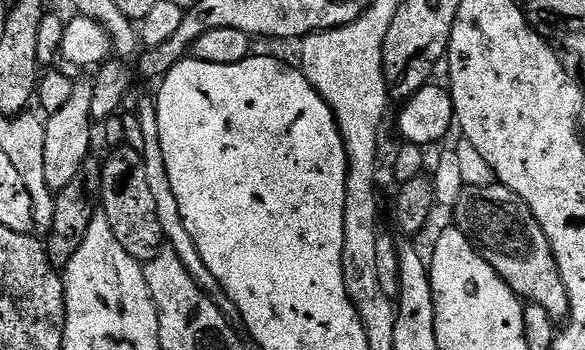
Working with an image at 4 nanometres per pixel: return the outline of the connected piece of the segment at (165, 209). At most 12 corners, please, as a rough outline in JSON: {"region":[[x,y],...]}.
{"region":[[155,100],[137,108],[145,175],[164,241],[208,294],[220,291],[201,258],[165,170]]}

